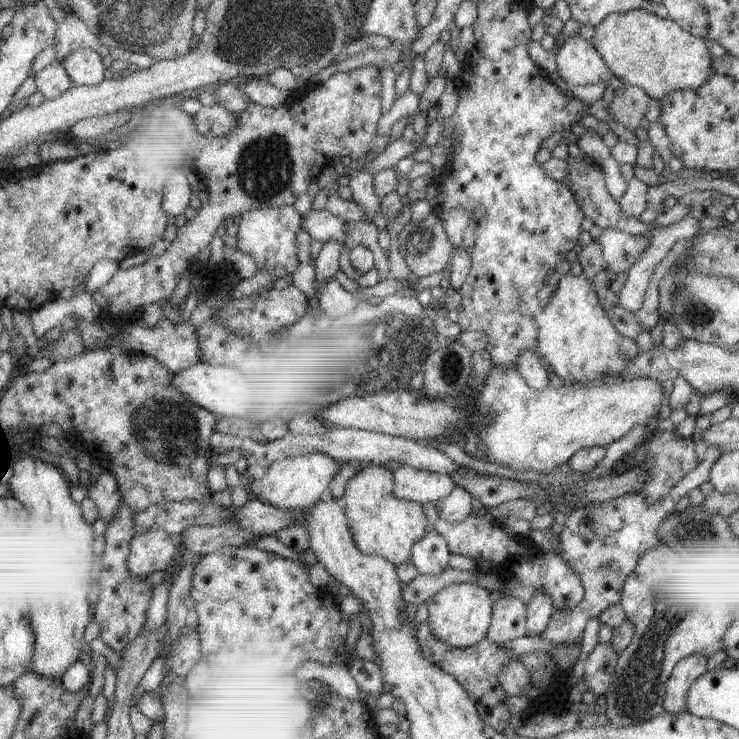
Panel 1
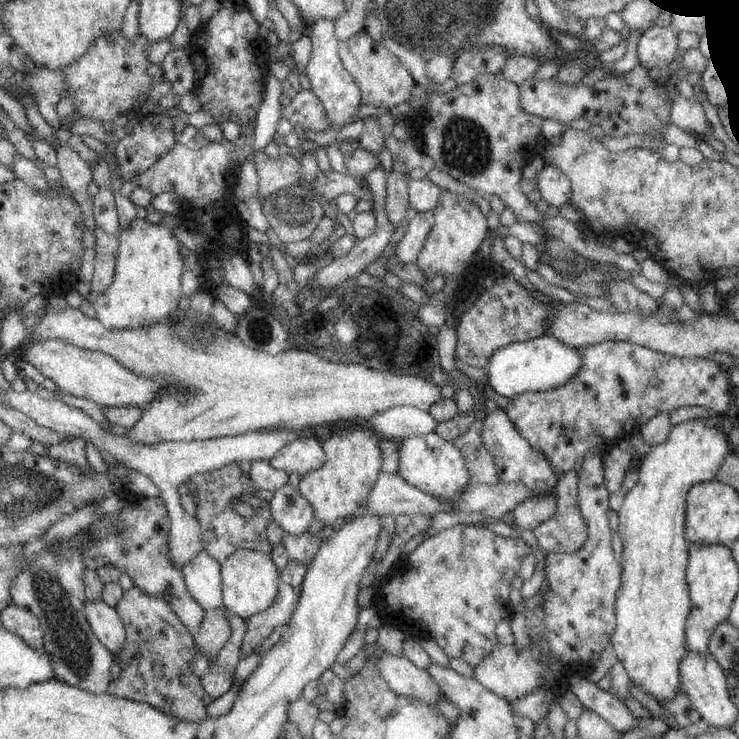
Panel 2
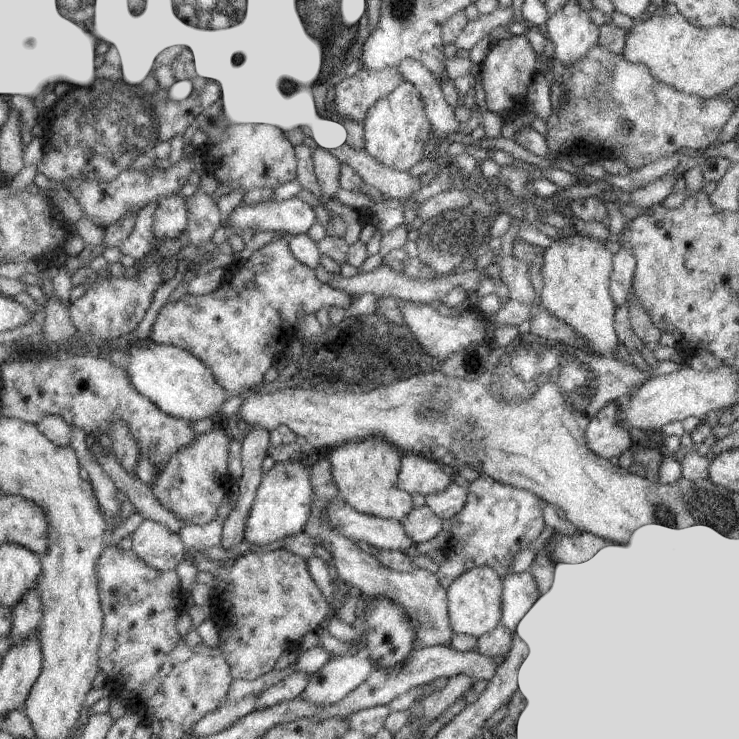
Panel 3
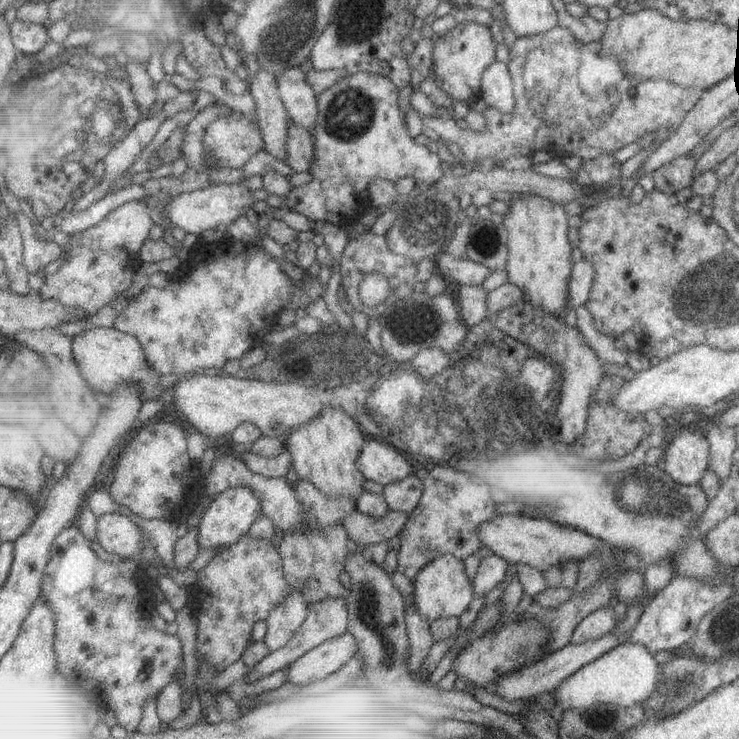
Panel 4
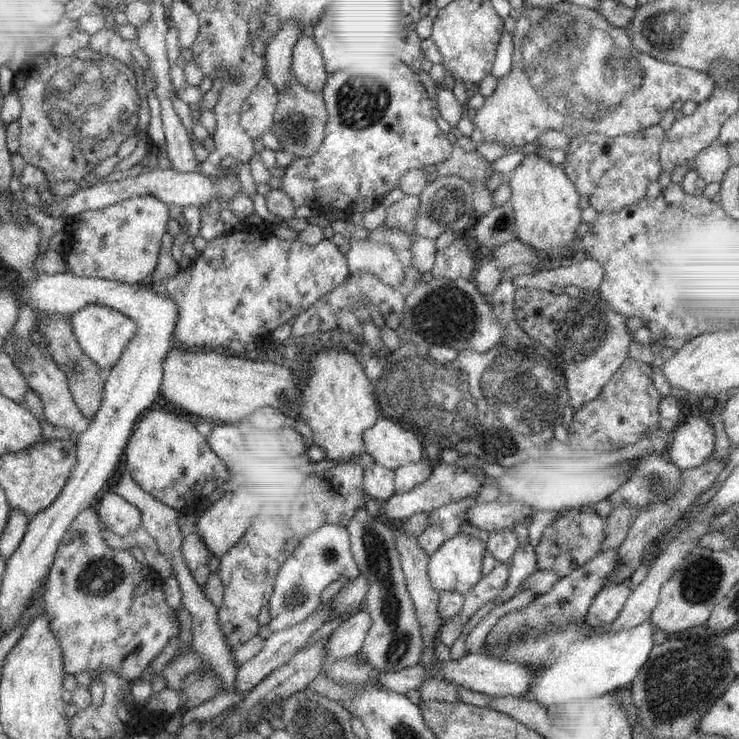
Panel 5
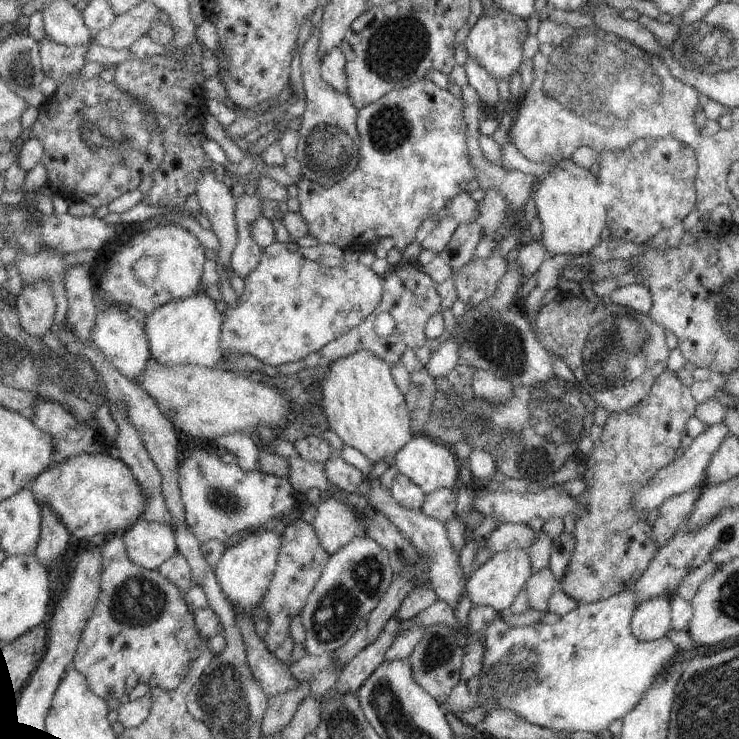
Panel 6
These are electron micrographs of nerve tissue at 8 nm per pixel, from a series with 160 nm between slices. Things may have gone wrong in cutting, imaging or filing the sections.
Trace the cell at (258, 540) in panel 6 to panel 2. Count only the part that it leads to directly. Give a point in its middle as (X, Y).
(430, 463)

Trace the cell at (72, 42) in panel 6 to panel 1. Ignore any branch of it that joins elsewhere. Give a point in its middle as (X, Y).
(84, 67)

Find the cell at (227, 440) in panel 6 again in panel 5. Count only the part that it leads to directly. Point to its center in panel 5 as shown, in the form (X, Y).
(226, 441)

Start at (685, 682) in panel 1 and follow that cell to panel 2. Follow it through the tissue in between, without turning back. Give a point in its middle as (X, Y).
(20, 622)

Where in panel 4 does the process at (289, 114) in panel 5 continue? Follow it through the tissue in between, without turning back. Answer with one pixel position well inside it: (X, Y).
(299, 145)

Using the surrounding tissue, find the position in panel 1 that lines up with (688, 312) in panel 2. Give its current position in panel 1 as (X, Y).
(36, 326)

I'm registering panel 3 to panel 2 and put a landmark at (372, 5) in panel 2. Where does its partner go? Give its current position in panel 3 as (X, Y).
(362, 30)

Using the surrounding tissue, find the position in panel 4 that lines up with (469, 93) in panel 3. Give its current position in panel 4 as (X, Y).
(429, 87)

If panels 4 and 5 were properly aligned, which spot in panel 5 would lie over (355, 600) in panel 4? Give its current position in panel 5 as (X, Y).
(362, 584)

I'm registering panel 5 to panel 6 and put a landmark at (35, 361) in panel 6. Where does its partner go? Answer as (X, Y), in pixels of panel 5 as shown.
(3, 334)

